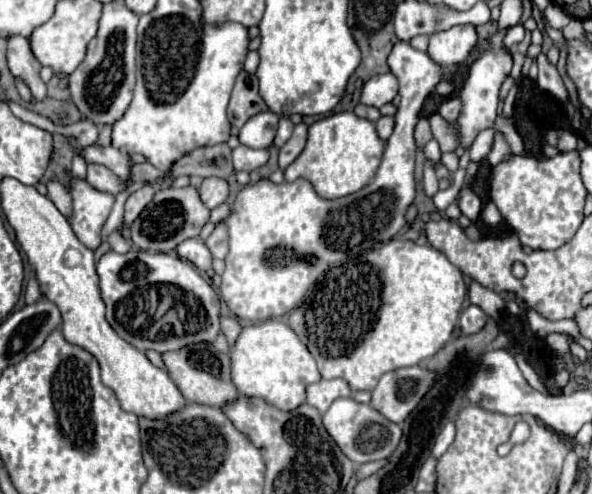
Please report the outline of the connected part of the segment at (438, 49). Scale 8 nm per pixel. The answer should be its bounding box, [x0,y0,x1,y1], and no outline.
[427,25,477,65]

